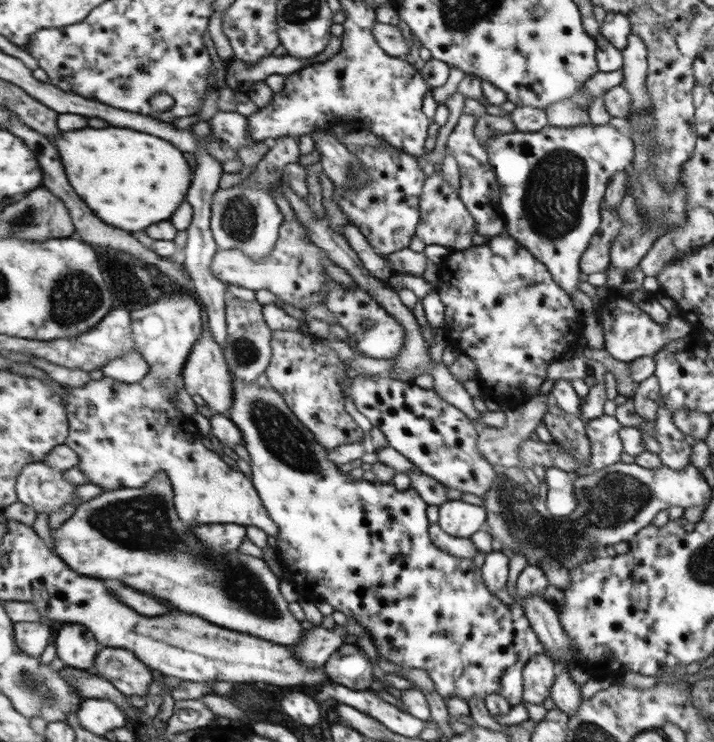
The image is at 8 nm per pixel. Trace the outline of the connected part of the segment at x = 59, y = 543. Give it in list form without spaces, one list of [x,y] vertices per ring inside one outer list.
[[[164,471],[144,488],[107,490],[102,496],[82,504],[64,526],[52,530],[56,550],[72,569],[84,576],[121,580],[128,587],[168,600],[175,608],[203,616],[214,624],[291,648],[298,646],[305,639],[307,629],[290,610],[290,601],[282,590],[285,579],[274,572],[264,558],[243,554],[239,550],[232,554],[218,554],[214,548],[206,548],[196,536],[194,527],[184,524],[177,510],[176,494],[173,481]]]

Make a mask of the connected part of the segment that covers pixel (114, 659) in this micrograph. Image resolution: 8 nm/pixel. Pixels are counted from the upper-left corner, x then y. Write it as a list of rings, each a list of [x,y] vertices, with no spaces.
[[[102,646],[94,669],[84,670],[111,680],[124,694],[146,696],[154,682],[153,668],[127,648]]]

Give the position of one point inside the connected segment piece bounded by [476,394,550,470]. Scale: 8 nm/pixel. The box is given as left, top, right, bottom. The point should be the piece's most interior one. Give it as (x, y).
(500, 447)

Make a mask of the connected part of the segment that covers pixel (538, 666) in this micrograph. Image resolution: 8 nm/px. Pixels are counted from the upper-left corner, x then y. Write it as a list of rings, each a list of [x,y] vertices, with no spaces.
[[[546,654],[534,656],[526,663],[526,703],[542,705],[553,692],[554,662]]]

